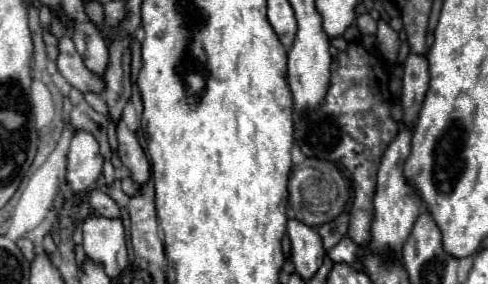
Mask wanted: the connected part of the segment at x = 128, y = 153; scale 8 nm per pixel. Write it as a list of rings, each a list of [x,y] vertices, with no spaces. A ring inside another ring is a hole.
[[[123,120],[117,124],[117,140],[119,140],[119,158],[121,158],[123,166],[129,170],[131,180],[139,186],[145,186],[151,176],[149,160],[147,160],[143,148],[139,146],[135,134],[127,130]]]

